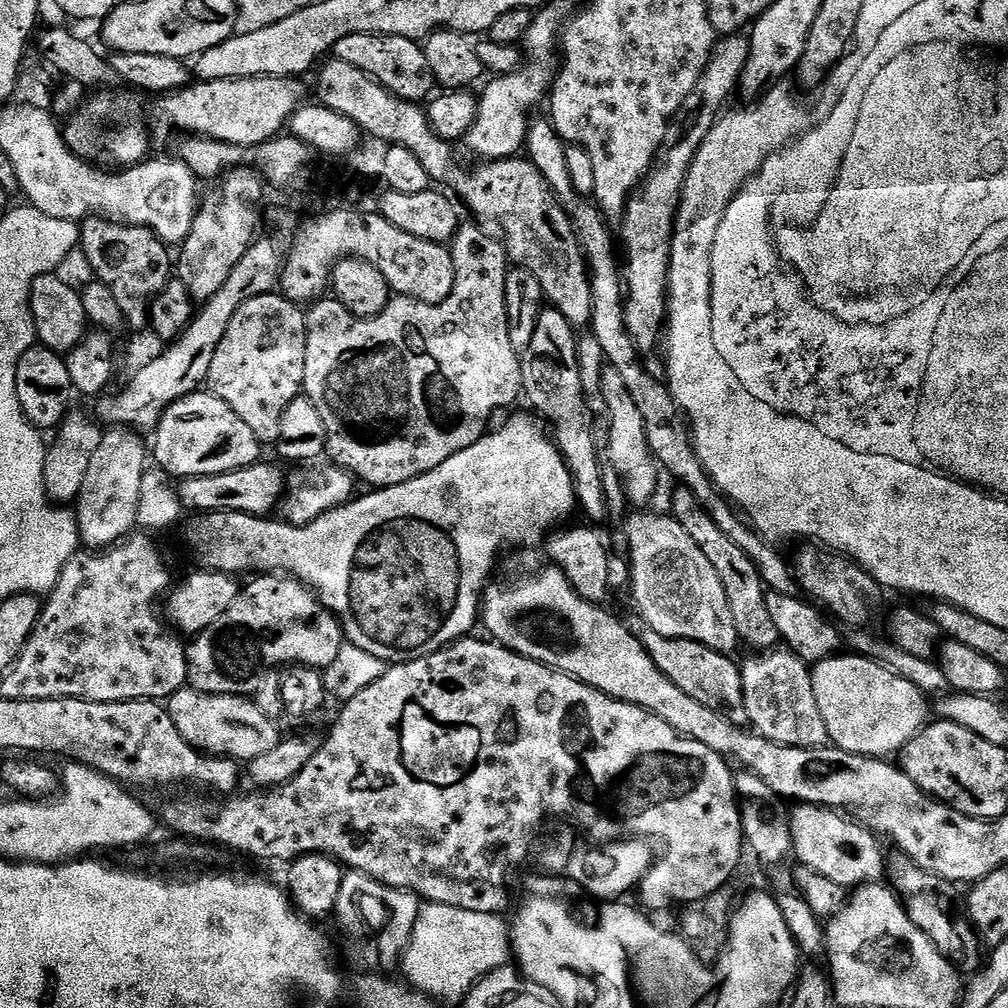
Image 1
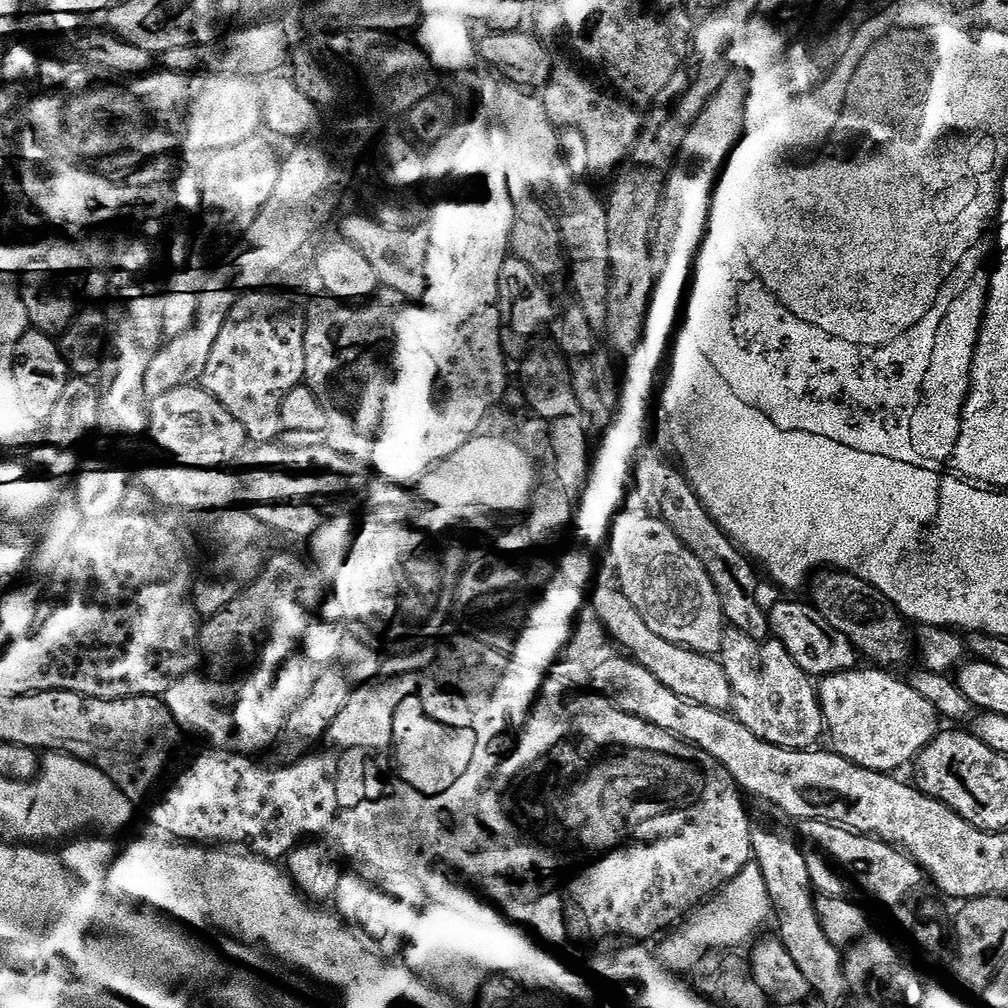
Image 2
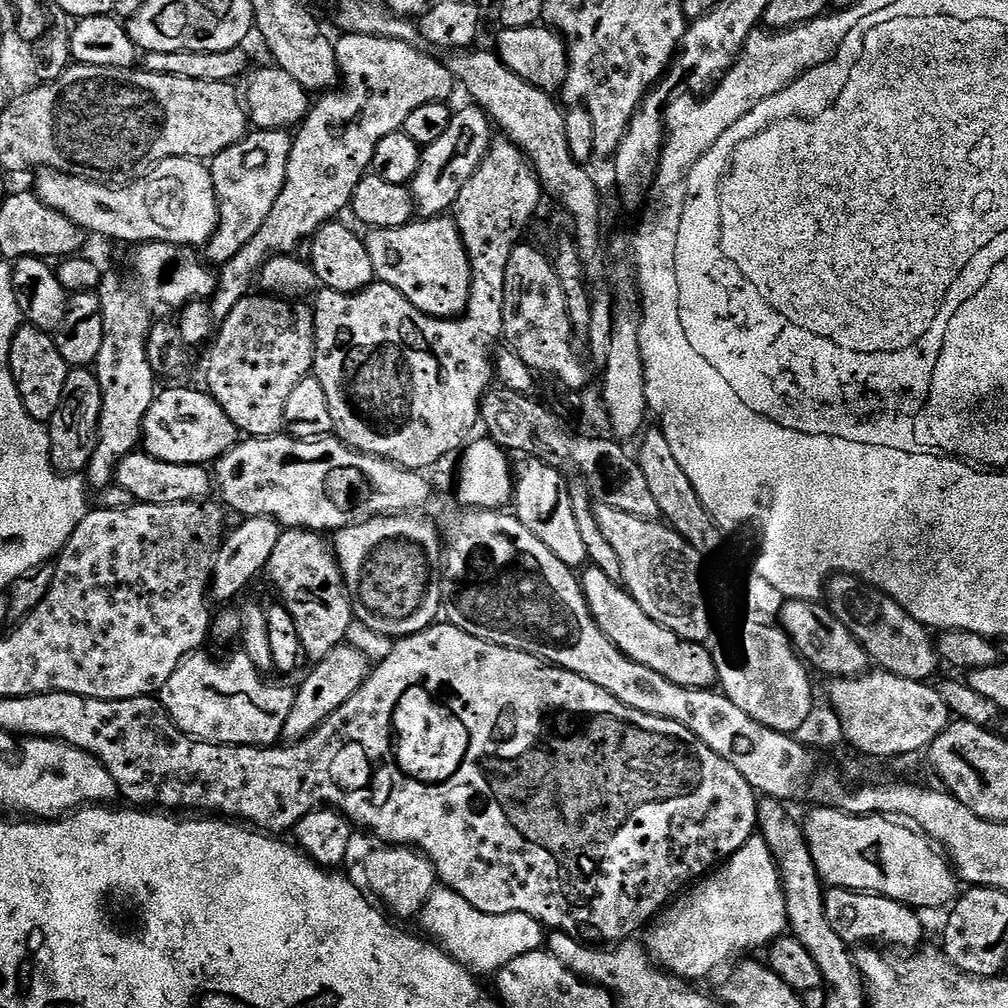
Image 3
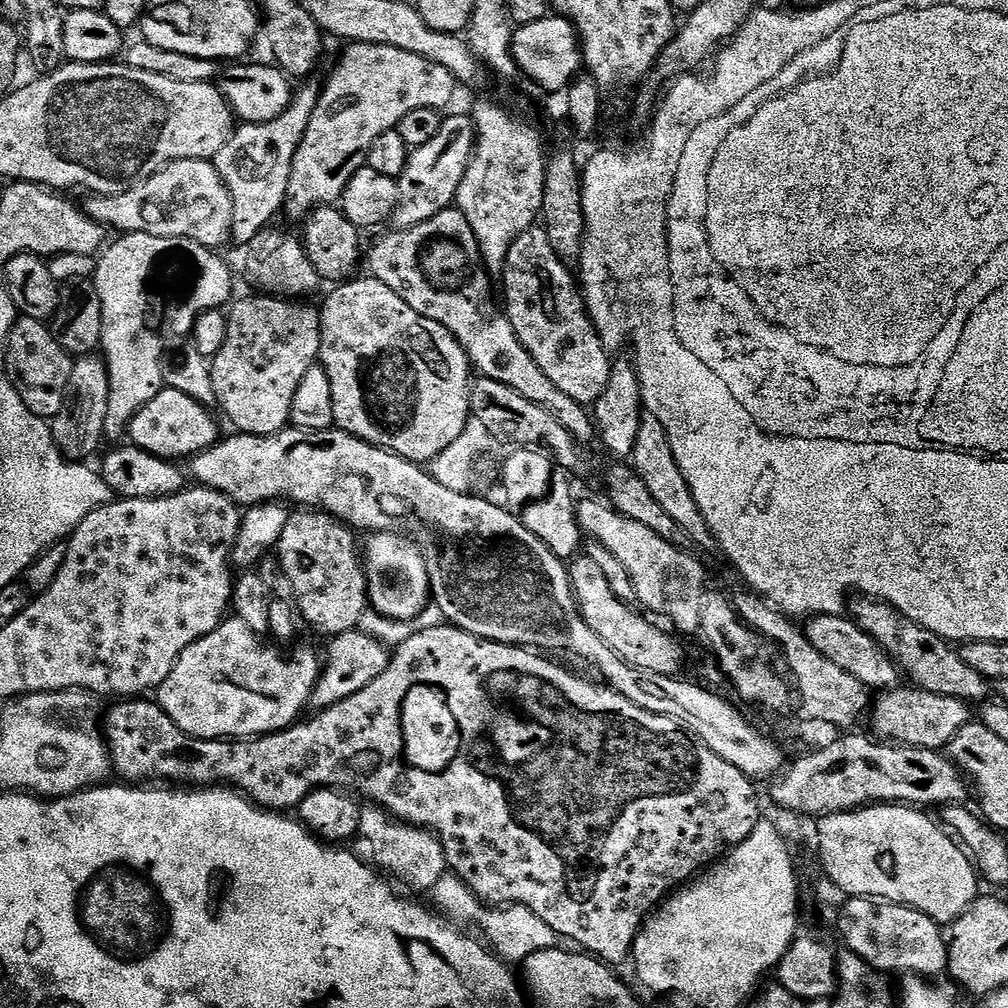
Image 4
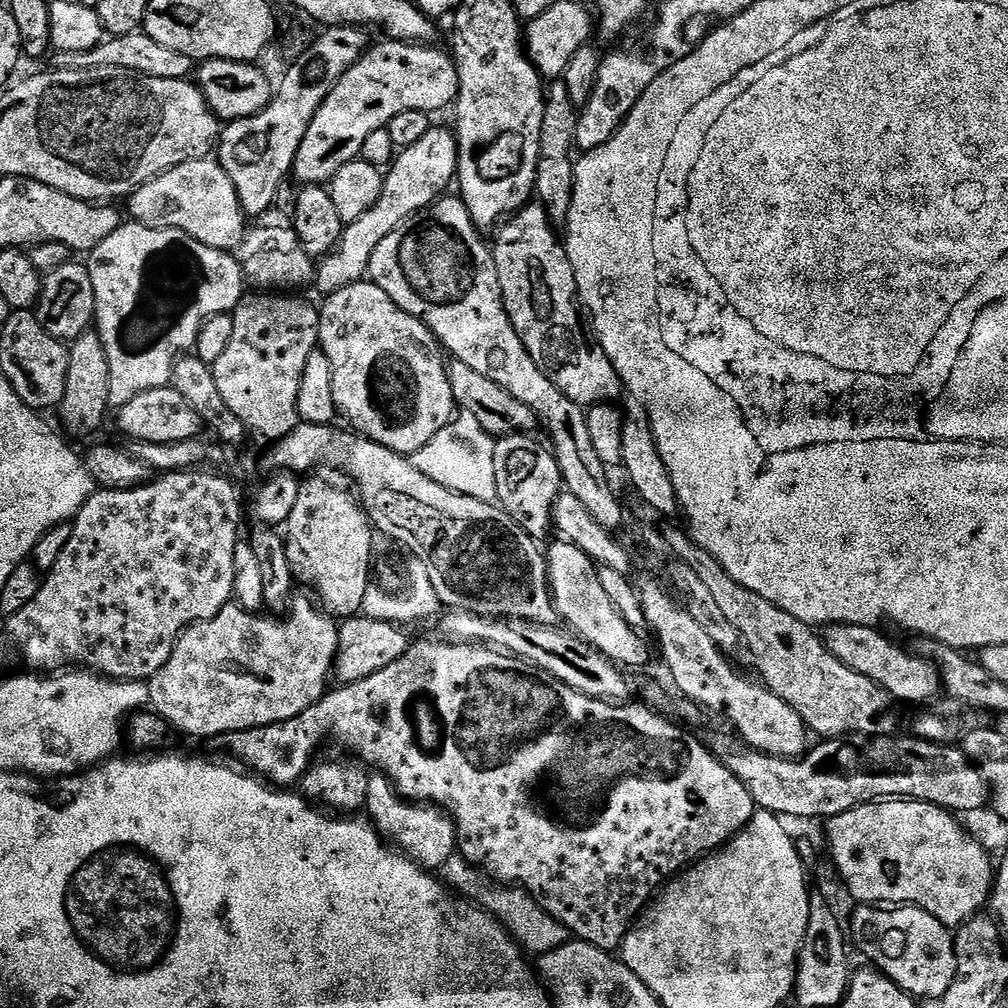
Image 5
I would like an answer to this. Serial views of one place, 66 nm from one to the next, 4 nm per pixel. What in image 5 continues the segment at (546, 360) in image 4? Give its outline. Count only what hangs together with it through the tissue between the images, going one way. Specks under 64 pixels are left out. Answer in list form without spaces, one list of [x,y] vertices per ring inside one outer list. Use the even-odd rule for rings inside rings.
[[[525,204],[515,216],[499,225],[496,234],[492,257],[498,270],[504,309],[518,338],[522,338],[522,346],[526,346],[530,358],[534,358],[534,366],[538,366],[570,402],[591,406],[619,401],[620,392],[622,396],[620,376],[600,343],[590,336],[588,340],[584,333],[568,249],[561,237],[560,240],[556,237],[557,229],[548,220],[543,205]]]

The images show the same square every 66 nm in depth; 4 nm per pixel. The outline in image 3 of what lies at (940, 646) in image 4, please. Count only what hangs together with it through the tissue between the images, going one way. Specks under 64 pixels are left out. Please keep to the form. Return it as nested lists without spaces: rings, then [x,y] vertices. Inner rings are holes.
[[[837,573],[833,575],[824,595],[826,606],[867,650],[869,659],[881,670],[898,677],[928,682],[942,667],[933,633],[918,622],[892,596],[861,580],[860,577]]]

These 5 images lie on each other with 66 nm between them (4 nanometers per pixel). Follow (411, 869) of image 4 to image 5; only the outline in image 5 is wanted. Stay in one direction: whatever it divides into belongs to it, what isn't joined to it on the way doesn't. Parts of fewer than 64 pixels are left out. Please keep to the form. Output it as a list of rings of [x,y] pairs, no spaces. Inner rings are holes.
[[[383,774],[369,775],[366,816],[372,827],[391,847],[403,852],[409,860],[425,870],[439,870],[451,856],[457,855],[455,821],[442,808],[427,802],[405,800]]]

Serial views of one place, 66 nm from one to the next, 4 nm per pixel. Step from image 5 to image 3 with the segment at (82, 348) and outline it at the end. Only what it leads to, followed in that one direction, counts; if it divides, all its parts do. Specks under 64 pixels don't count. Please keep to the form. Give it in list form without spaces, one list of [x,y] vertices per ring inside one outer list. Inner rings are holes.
[[[91,367],[71,369],[66,378],[66,386],[62,386],[62,402],[58,410],[54,410],[52,419],[47,421],[46,427],[50,438],[50,454],[52,455],[52,465],[56,471],[65,474],[80,474],[85,471],[90,462],[90,458],[96,449],[96,439],[98,438],[98,422],[102,414],[102,386],[98,382],[95,371]]]

